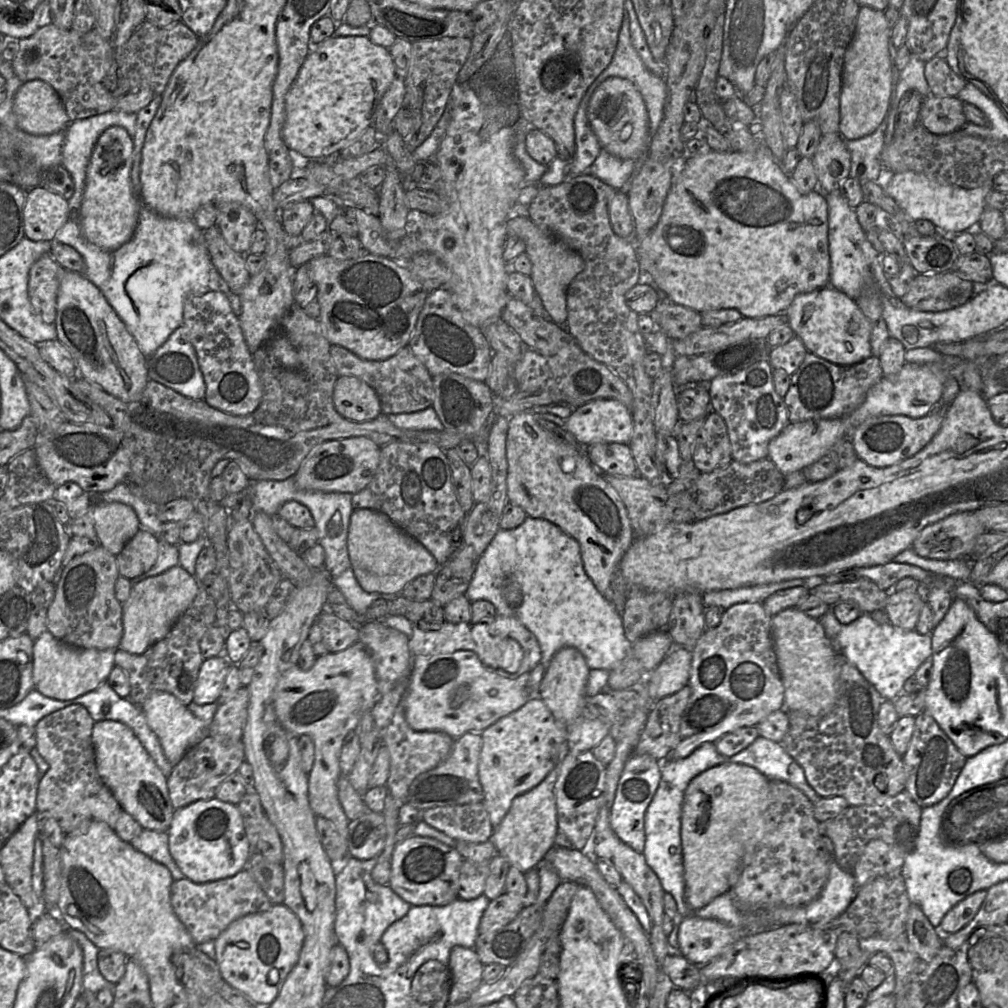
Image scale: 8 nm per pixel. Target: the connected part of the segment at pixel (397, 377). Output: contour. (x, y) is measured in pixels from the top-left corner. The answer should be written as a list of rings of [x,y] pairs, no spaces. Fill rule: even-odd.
[[[331,345],[330,355],[339,376],[355,376],[374,389],[381,403],[382,414],[412,413],[433,404],[432,376],[408,345],[386,360],[365,360],[338,345]]]

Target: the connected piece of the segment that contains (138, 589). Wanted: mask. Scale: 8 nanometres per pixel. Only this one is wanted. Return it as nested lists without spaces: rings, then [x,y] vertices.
[[[180,564],[165,572],[133,584],[129,598],[123,605],[123,635],[119,648],[131,654],[142,654],[163,639],[178,618],[192,604],[199,592],[199,581]]]

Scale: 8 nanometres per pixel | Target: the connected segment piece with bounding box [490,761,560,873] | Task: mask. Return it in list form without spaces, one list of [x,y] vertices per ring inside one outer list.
[[[560,761],[536,787],[516,796],[490,837],[497,852],[504,856],[511,866],[524,873],[538,867],[548,851],[556,846],[554,841],[558,825],[554,787],[559,771]]]

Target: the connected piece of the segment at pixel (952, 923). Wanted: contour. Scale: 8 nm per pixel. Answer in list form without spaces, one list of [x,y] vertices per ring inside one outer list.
[[[979,890],[967,896],[947,912],[938,928],[944,934],[959,931],[973,920],[986,896],[987,890]]]

